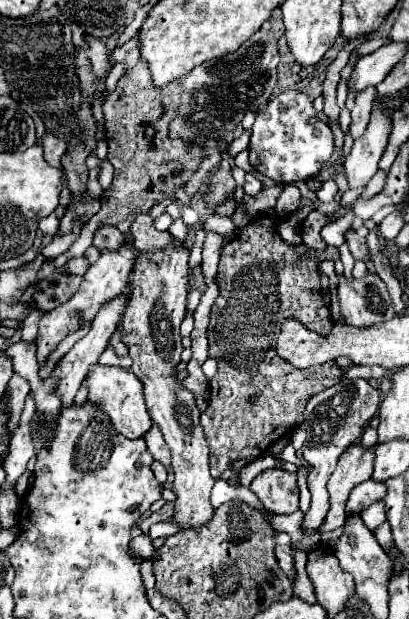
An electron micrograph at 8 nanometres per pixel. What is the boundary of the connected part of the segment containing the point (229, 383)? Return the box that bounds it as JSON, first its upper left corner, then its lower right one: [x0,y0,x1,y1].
[201,222,343,478]

